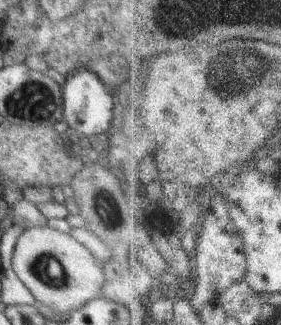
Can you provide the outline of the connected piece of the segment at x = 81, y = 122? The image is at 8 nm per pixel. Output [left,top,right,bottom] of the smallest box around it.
[61,71,124,137]

